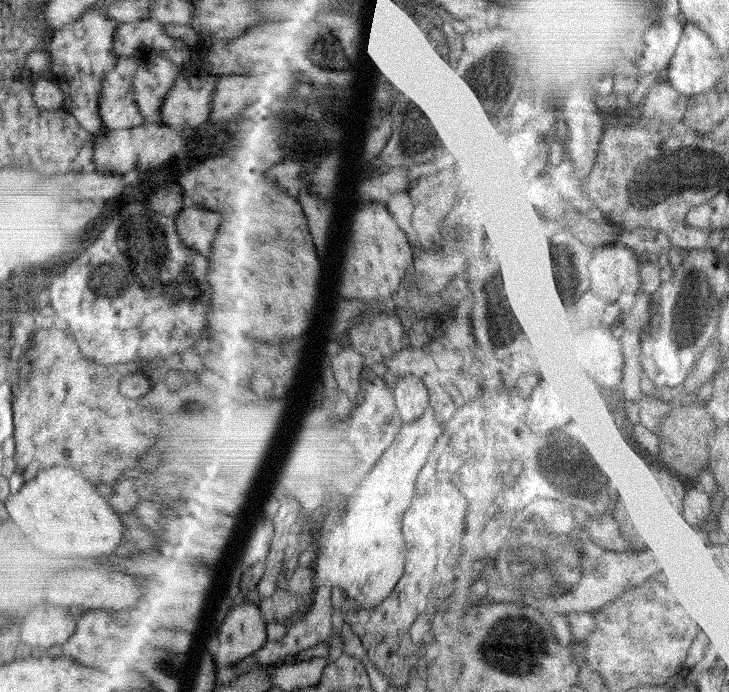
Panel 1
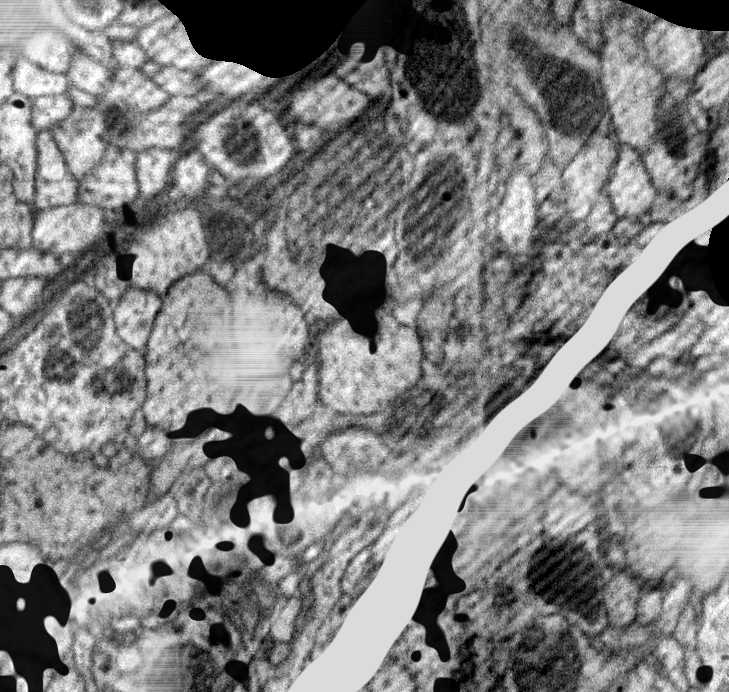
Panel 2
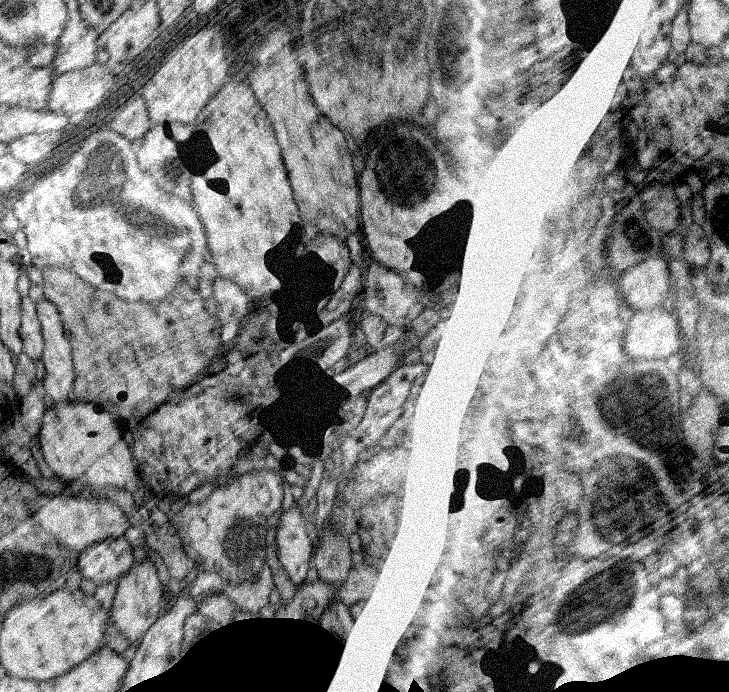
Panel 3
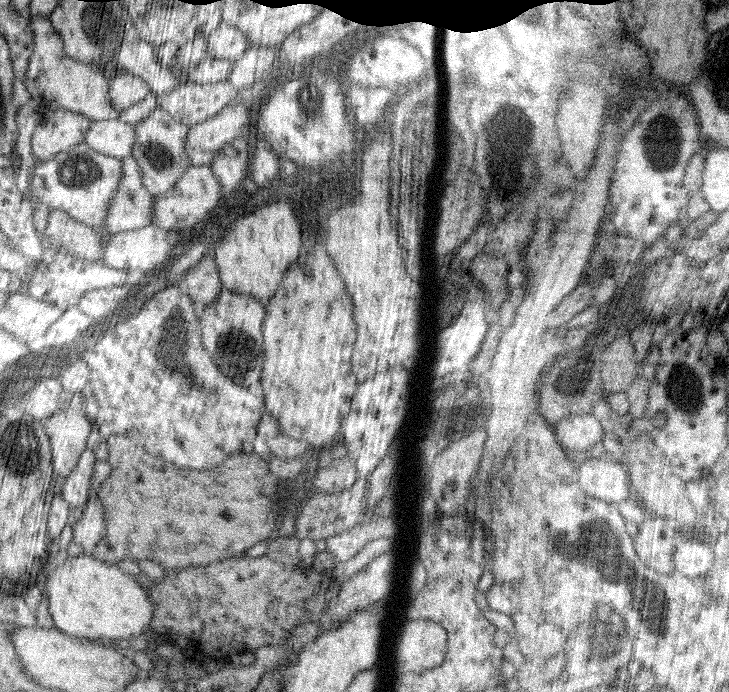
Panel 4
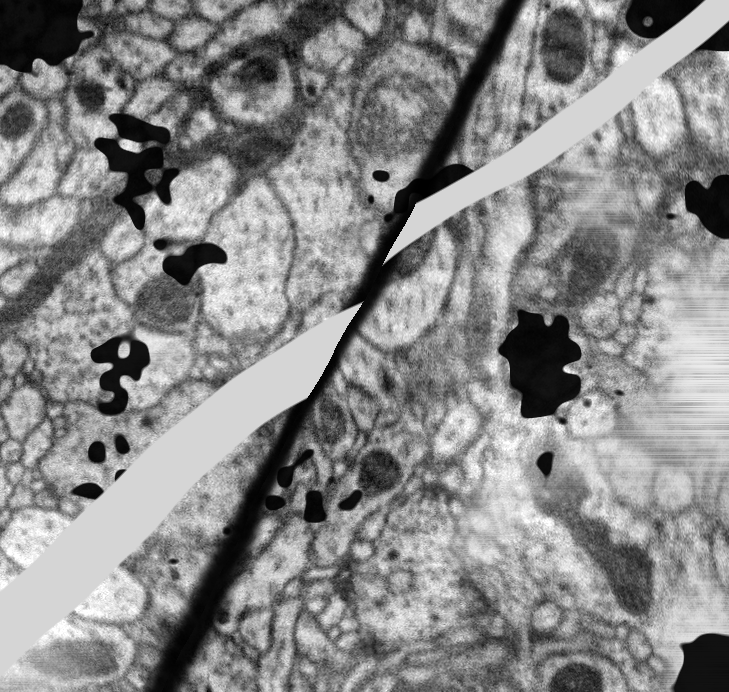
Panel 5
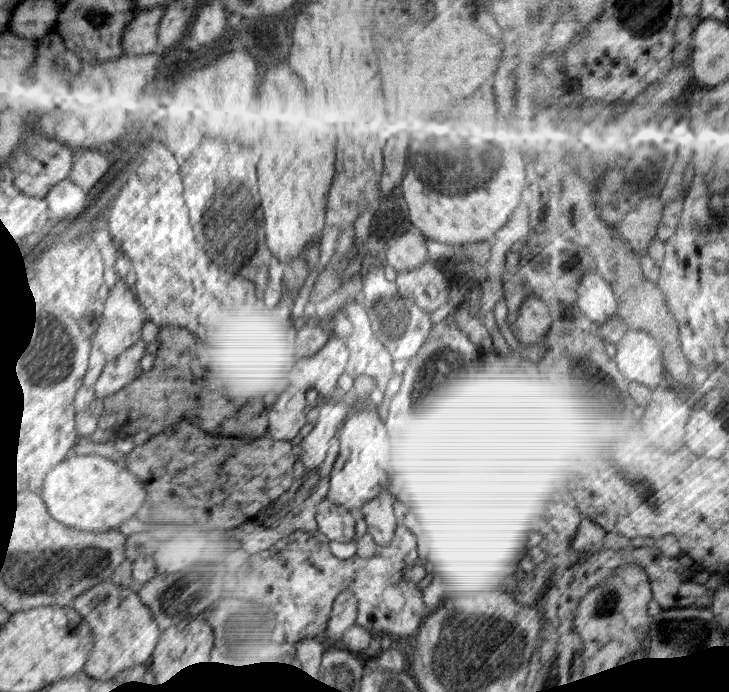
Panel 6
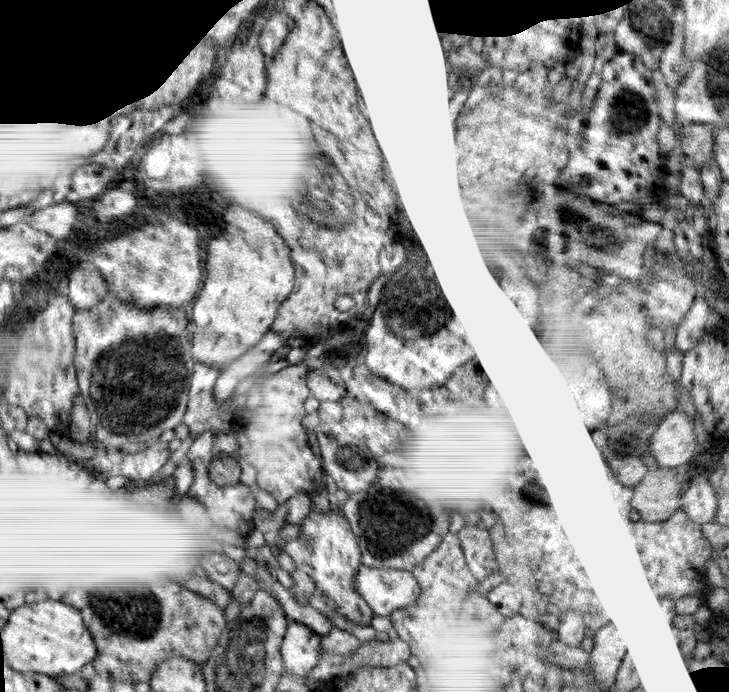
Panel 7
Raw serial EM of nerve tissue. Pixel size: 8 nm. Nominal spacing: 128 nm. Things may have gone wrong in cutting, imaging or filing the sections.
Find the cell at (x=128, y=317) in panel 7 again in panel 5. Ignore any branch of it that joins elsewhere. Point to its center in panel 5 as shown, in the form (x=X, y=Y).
(x=156, y=277)

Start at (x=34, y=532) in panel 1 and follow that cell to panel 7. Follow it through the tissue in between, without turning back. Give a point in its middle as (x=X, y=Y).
(x=47, y=637)

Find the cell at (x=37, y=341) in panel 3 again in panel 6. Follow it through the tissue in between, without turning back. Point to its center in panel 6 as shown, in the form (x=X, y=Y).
(x=123, y=371)

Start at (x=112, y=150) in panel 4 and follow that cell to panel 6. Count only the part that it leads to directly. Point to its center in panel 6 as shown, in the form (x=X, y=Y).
(x=34, y=18)

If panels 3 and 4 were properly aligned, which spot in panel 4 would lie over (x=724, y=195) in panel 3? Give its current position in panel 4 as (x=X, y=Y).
(x=685, y=361)

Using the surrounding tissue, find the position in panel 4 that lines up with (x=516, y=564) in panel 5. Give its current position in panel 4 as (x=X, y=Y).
(x=534, y=613)

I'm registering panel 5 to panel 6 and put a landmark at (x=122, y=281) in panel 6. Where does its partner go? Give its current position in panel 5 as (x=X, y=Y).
(x=34, y=368)

